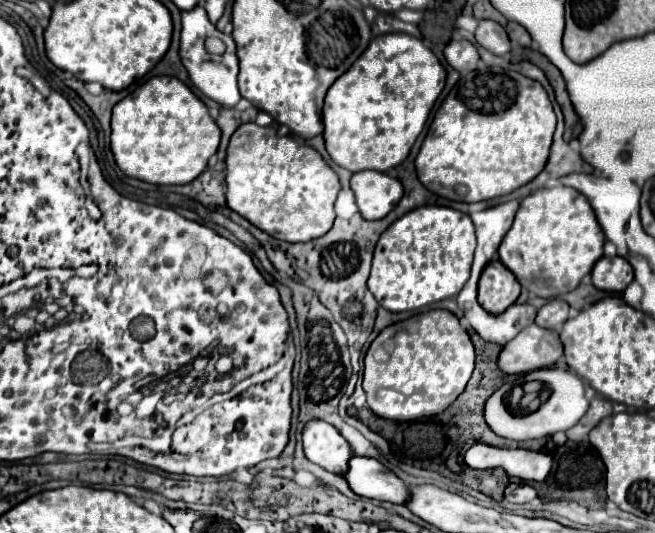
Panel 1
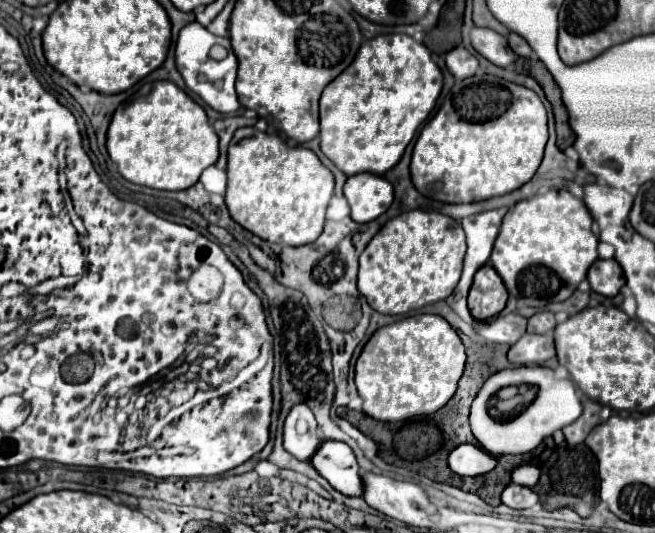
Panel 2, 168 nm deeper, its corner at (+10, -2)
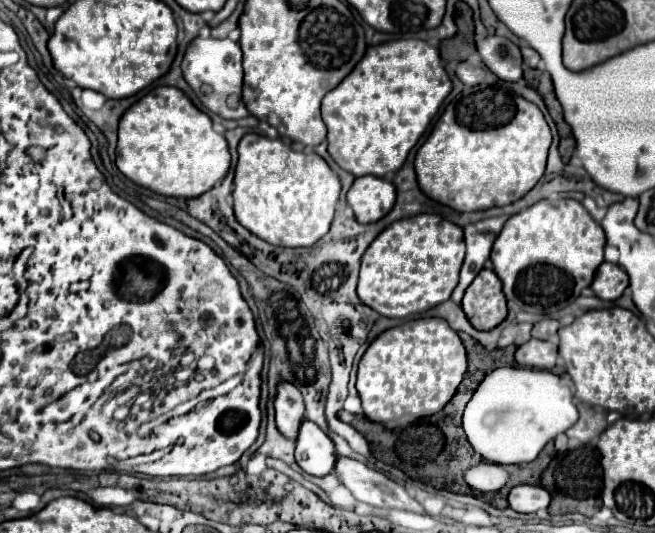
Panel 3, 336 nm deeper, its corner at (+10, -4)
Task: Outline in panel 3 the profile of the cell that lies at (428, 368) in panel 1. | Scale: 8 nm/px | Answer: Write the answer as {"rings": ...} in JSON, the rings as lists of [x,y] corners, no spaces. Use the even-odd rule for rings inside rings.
{"rings":[[[442,318],[410,320],[382,332],[358,364],[356,390],[372,422],[390,422],[404,414],[416,418],[440,412],[454,396],[466,372],[466,350],[458,334]]]}

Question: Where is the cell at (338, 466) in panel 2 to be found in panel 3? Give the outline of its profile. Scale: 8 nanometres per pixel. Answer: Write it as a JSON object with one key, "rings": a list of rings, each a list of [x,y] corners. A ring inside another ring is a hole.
{"rings":[[[302,420],[296,438],[296,462],[312,476],[326,476],[336,462],[334,442],[310,420]]]}

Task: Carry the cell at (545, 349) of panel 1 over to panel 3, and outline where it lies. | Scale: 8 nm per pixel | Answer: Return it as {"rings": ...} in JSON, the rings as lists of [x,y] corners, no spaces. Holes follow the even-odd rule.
{"rings":[[[528,340],[516,350],[516,362],[528,368],[542,368],[550,370],[556,366],[558,360],[558,346],[544,340]]]}

